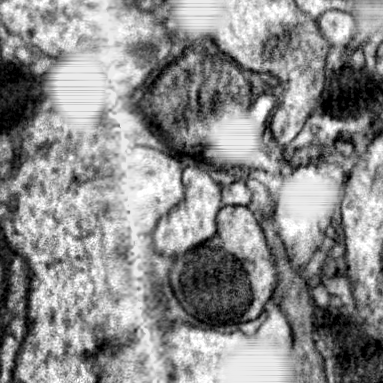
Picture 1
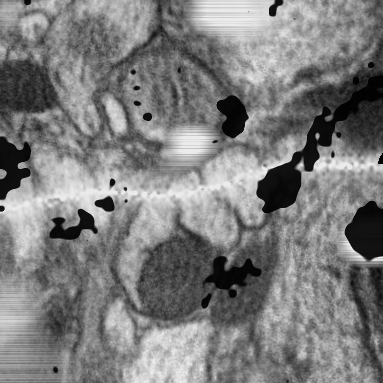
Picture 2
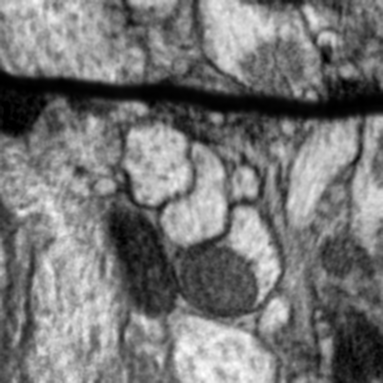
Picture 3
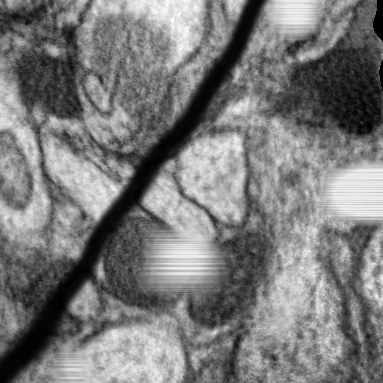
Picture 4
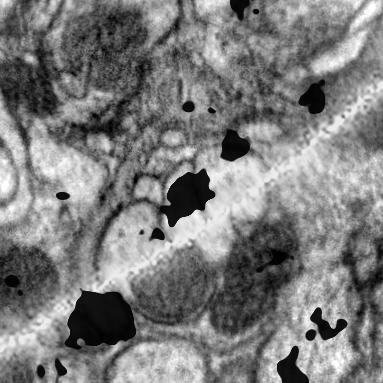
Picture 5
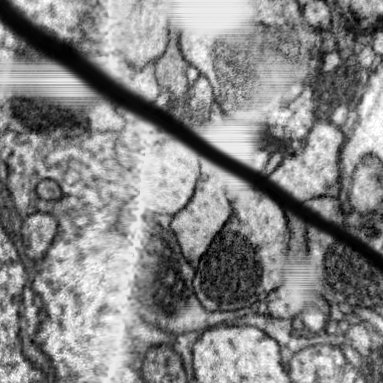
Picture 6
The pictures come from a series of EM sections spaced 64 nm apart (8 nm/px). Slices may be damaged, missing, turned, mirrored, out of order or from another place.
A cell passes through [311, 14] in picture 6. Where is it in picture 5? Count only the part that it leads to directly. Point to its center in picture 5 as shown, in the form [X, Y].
[39, 23]

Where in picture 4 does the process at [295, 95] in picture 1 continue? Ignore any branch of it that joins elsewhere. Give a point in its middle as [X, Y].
[136, 30]

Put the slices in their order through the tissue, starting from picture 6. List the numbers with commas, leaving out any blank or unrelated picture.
6, 5, 4, 3, 2, 1

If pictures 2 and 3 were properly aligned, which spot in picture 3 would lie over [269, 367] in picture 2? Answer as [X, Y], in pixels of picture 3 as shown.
[110, 352]

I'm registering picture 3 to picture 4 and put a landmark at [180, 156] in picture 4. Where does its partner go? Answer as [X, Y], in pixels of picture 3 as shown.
[186, 139]

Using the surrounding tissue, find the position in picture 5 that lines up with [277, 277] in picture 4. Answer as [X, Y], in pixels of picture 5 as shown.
[298, 277]

